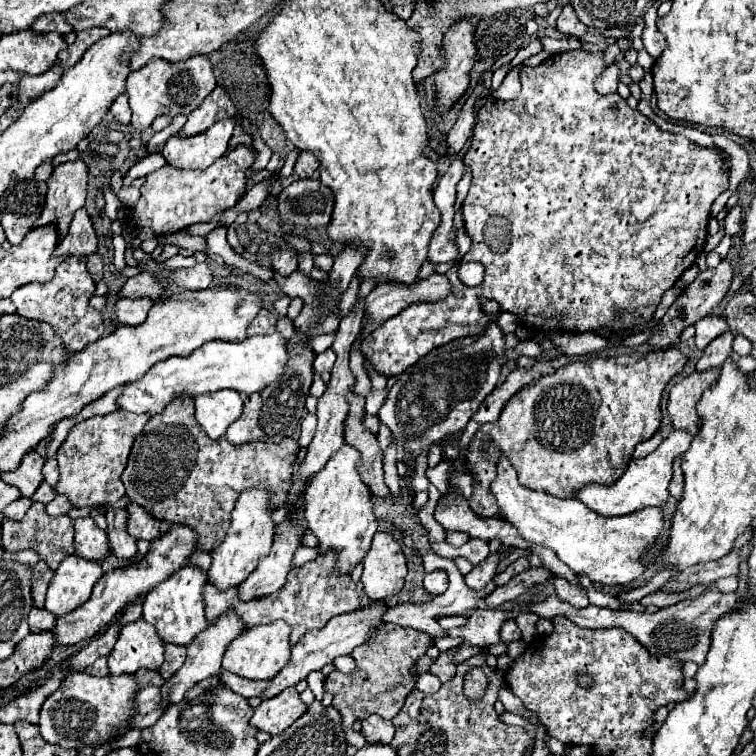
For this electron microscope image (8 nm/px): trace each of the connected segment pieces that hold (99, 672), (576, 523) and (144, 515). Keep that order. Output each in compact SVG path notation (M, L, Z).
M100 656L100 658L98 658L94 664L90 664L84 672L90 674L90 676L108 676L110 670L108 670L108 664L106 664L106 656Z
M506 456L498 462L492 494L496 496L506 522L514 524L522 538L554 550L574 572L584 572L592 582L606 586L624 586L644 574L646 564L642 556L660 540L664 526L664 514L660 508L644 508L634 514L606 518L586 508L580 500L562 500L546 492L524 488Z
M132 502L126 506L126 512L128 512L126 530L130 536L134 536L136 540L148 540L148 542L158 538L158 528L160 528L158 520L154 520L148 512L144 512Z

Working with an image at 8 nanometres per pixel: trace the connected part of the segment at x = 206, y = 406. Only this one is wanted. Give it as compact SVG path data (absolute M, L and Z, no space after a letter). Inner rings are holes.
M218 390L194 398L194 418L212 440L226 434L226 428L242 414L242 408L242 396L232 390Z

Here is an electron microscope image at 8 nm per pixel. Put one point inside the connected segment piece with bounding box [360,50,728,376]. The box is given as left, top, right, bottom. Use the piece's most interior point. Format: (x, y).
(583, 216)

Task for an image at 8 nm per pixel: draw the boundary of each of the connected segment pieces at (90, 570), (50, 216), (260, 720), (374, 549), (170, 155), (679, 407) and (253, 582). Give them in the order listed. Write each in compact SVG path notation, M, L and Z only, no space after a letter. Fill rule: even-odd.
M76 554L68 556L54 572L46 592L44 608L56 616L64 616L78 606L82 606L90 594L92 586L102 576L102 568L98 562L84 560Z
M82 160L64 162L54 168L48 182L46 204L36 220L38 226L54 224L58 228L58 238L68 232L72 216L78 208L84 206L86 200L86 184L88 184L88 170Z
M286 688L278 696L270 700L262 700L258 708L254 708L254 716L250 724L268 734L282 734L294 720L298 720L306 712L306 704L300 700L296 688Z
M376 532L364 558L362 584L370 600L386 600L402 590L406 578L406 558L400 544L386 532Z
M220 120L208 132L202 132L192 138L172 136L164 144L162 156L174 168L180 168L180 170L202 168L204 170L226 152L232 130L234 130L232 120Z
M712 368L706 372L692 372L682 382L672 386L668 400L668 414L676 430L688 430L690 434L698 432L700 416L696 412L696 402L700 400L702 392L716 382L718 376L720 368Z
M298 516L286 518L282 524L276 526L276 538L274 538L270 554L262 558L258 568L238 586L238 596L242 602L266 598L284 586L286 574L292 568L292 556L296 548L302 546L300 526L302 524Z

